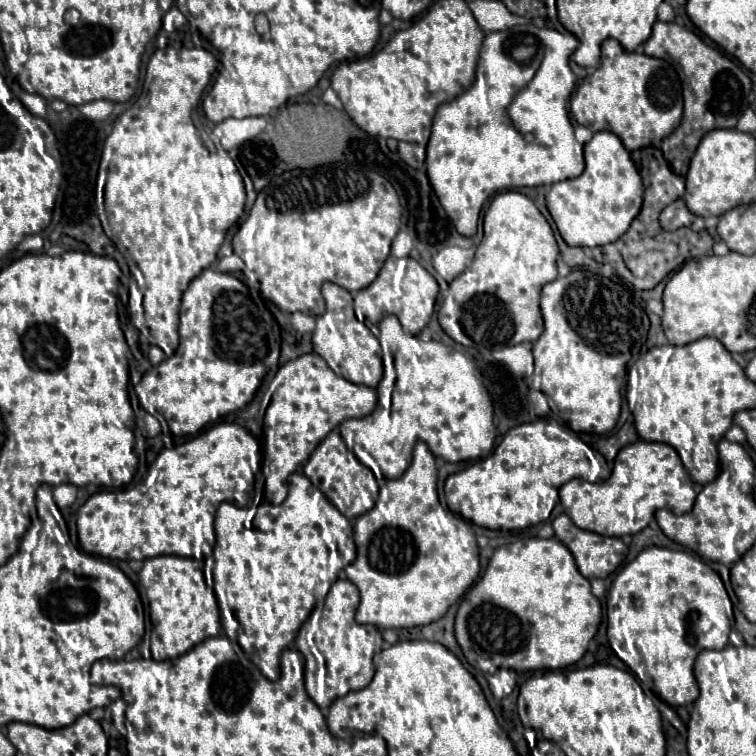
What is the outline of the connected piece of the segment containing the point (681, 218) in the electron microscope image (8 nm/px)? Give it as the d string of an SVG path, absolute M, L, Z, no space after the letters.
M682 199L670 203L662 213L660 213L660 225L668 231L674 231L678 227L690 227L692 231L702 231L704 229L704 219L690 213L686 203Z

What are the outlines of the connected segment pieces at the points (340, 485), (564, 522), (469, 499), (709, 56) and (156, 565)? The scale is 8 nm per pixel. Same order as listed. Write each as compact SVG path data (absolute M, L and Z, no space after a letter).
M332 431L328 437L316 447L316 451L310 455L308 463L304 465L304 475L316 485L328 501L350 521L364 515L375 505L379 492L379 485L372 471L356 461L356 457L346 449L340 433Z
M564 513L558 515L552 525L556 539L570 549L580 573L586 579L604 579L626 559L628 547L618 537L604 537L592 531L584 531L576 527Z
M540 418L534 423L524 423L510 429L490 457L480 459L474 465L468 466L468 469L450 475L446 479L444 493L447 506L460 517L472 521L474 525L480 525L486 529L512 531L512 529L526 529L526 527L538 525L540 521L548 521L559 501L560 485L564 485L566 481L580 477L584 481L594 483L605 481L610 475L611 468L604 457L588 447L570 428L552 418Z
M656 21L650 39L644 43L644 53L650 57L660 57L673 64L682 80L683 117L680 127L662 141L662 153L670 163L672 171L686 175L688 163L702 139L712 129L736 127L738 117L744 111L744 99L752 91L752 81L744 69L724 55L720 49L708 45L702 37L680 27L678 23Z
M160 555L160 557L144 559L144 567L139 573L136 587L144 609L145 626L152 626L150 650L152 658L156 661L166 660L166 655L167 659L174 659L190 651L196 643L220 633L218 601L214 591L204 581L202 567L204 567L202 561L176 557L176 555Z

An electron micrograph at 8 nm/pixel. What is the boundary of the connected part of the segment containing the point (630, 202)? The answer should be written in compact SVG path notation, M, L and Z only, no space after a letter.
M598 131L594 137L584 145L585 169L579 177L555 183L546 195L546 207L562 239L572 247L598 247L616 241L620 235L626 233L628 225L634 221L643 203L644 187L637 167L632 163L630 153L624 149L620 137L612 131Z

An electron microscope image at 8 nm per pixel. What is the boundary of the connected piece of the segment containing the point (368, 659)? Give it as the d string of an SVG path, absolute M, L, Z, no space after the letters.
M348 579L336 581L330 587L328 597L316 606L305 621L295 640L296 648L304 659L306 692L322 713L328 713L328 707L336 697L343 697L348 691L364 689L364 685L368 685L374 677L372 657L382 649L382 634L375 626L358 625L354 621L356 607L358 589Z

